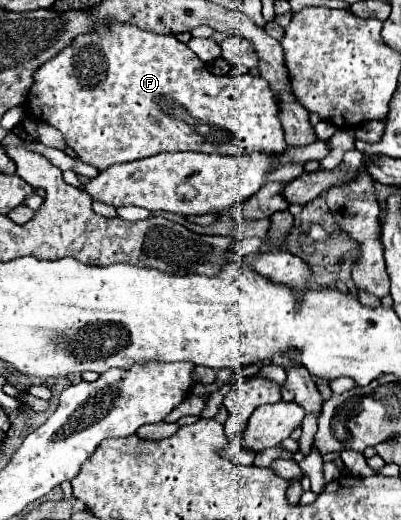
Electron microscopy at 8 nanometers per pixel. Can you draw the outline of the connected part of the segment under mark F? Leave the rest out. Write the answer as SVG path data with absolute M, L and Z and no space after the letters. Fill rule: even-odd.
M112 24L106 28L96 30L94 34L84 34L78 36L68 48L64 48L58 56L54 56L50 62L42 64L36 74L34 74L34 84L30 88L30 98L28 106L32 114L38 120L44 120L52 126L56 126L62 134L66 144L78 154L78 160L84 164L90 164L98 170L104 170L112 164L122 164L122 162L132 162L140 158L148 158L160 152L178 152L178 150L190 150L190 152L206 152L206 154L232 154L232 156L244 156L252 152L268 152L268 154L278 154L286 148L284 144L284 132L278 120L278 102L264 78L252 76L252 74L242 74L242 76L218 76L212 74L206 64L182 42L178 42L174 36L158 36L154 32L144 32L136 26L130 24Z

